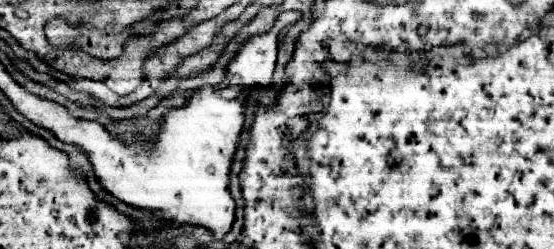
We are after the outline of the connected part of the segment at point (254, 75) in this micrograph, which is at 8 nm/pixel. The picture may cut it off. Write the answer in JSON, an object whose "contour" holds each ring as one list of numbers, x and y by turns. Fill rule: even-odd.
{"contour":[[267,32,259,36,251,36,249,42,239,50,233,58,241,72,235,72,235,78,243,82,243,86,255,88,273,88,273,70,277,60,277,32]]}

